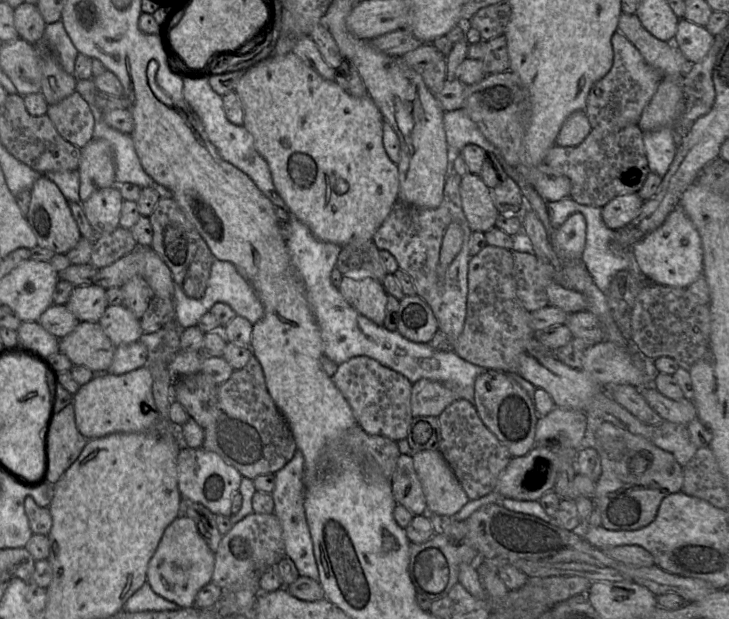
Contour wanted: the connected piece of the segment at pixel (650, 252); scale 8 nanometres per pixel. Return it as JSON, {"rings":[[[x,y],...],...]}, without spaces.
{"rings":[[[680,205],[668,215],[659,228],[634,244],[631,250],[637,268],[657,284],[688,287],[703,275],[702,240],[696,227]]]}

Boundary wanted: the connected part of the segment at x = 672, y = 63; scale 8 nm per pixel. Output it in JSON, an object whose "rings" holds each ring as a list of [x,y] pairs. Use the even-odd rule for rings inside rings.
{"rings":[[[622,13],[618,23],[622,33],[637,48],[645,62],[659,70],[664,77],[685,75],[690,67],[680,49],[673,42],[661,41],[650,34],[636,14]]]}

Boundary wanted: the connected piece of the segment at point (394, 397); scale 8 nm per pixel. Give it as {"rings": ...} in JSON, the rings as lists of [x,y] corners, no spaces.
{"rings":[[[355,356],[339,365],[332,381],[348,401],[357,423],[370,435],[394,441],[406,439],[411,420],[412,383],[402,374],[368,356]]]}

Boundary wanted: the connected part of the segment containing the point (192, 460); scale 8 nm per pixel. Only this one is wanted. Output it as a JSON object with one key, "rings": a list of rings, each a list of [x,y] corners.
{"rings":[[[181,446],[177,455],[178,489],[181,498],[204,505],[213,514],[230,517],[232,496],[239,487],[242,475],[214,451]]]}

